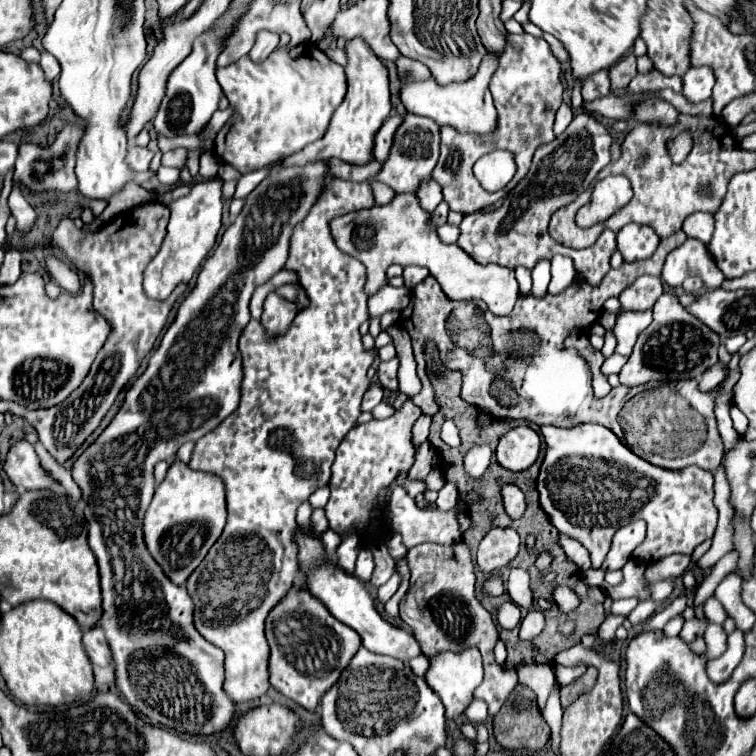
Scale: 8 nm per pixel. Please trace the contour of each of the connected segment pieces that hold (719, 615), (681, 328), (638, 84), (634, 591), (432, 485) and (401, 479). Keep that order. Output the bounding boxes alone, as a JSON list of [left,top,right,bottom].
[[703,596,727,624],[619,292,719,386],[629,70,681,92],[601,559,649,600],[423,469,446,491],[393,472,425,498]]

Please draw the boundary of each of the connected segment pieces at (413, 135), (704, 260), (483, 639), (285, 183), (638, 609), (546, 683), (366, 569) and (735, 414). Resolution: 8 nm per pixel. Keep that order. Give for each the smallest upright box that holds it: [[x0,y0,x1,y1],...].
[[377,114,439,194],[661,238,725,288],[399,544,517,716],[73,160,333,736],[628,600,656,625],[517,664,555,710],[357,548,373,582],[731,406,747,436]]

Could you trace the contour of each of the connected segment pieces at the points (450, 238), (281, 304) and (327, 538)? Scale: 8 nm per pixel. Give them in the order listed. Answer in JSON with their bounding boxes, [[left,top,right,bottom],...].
[[437,224,459,244],[261,292,297,334],[323,530,341,556]]

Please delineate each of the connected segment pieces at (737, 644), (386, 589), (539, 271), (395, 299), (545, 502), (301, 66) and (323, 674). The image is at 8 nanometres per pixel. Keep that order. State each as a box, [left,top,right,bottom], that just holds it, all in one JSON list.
[[707,630,743,684],[377,570,401,604],[531,260,551,297],[367,284,409,316],[537,424,717,568],[215,42,347,174],[265,586,361,712]]

